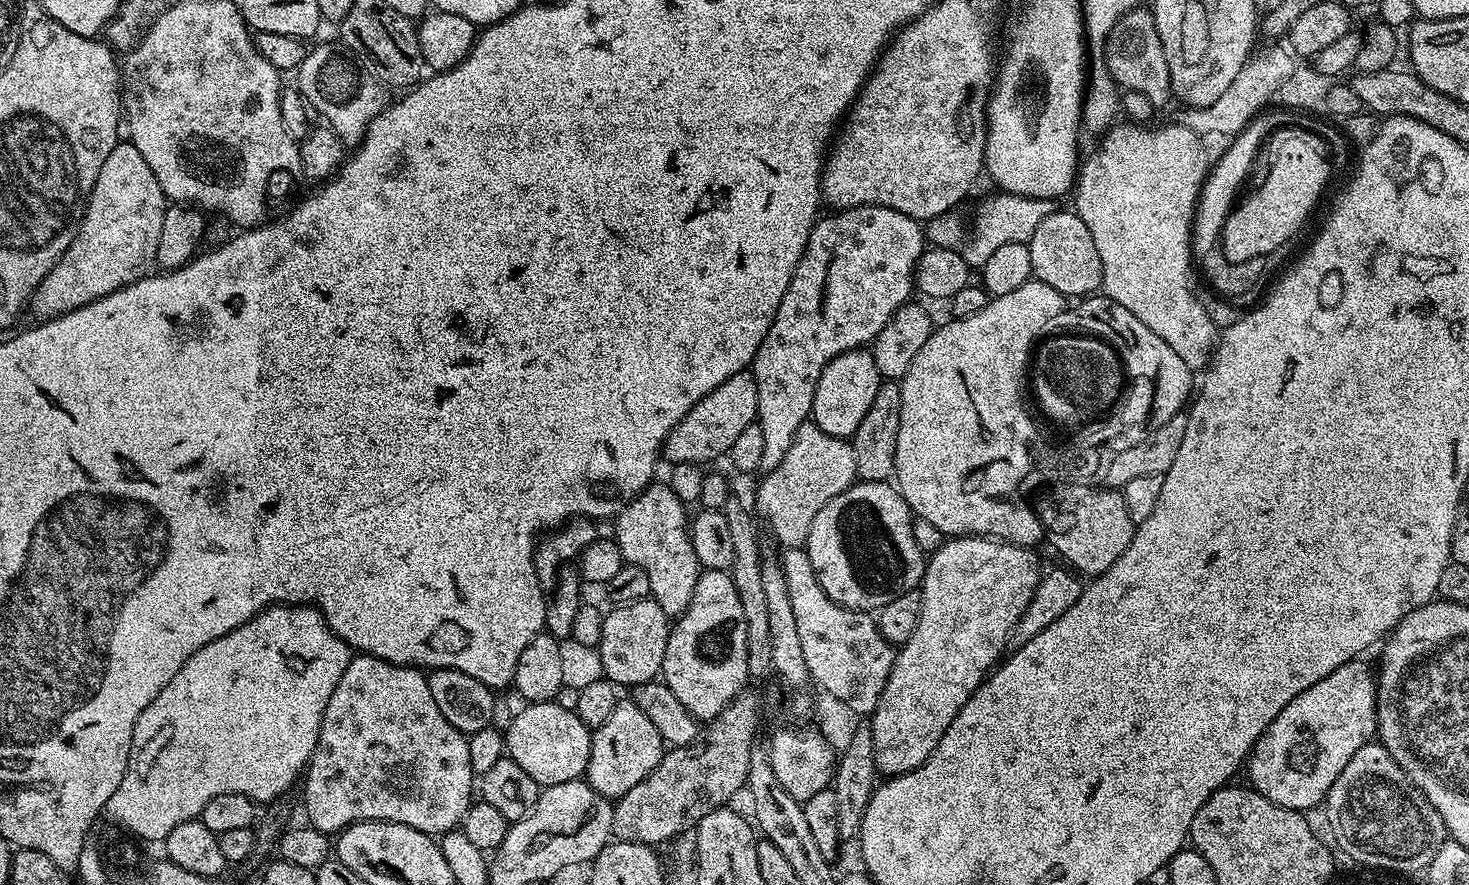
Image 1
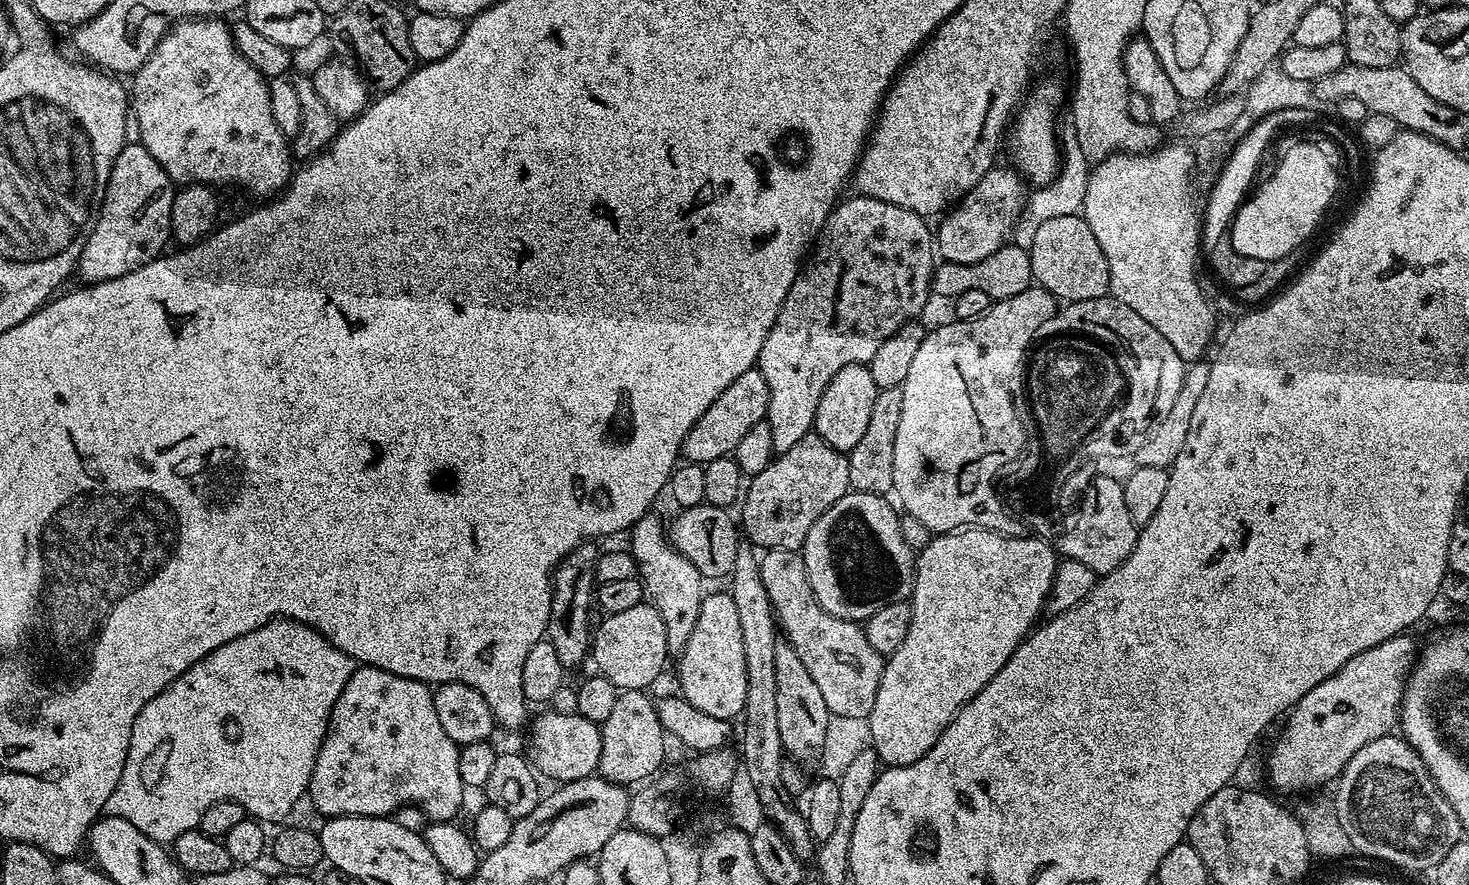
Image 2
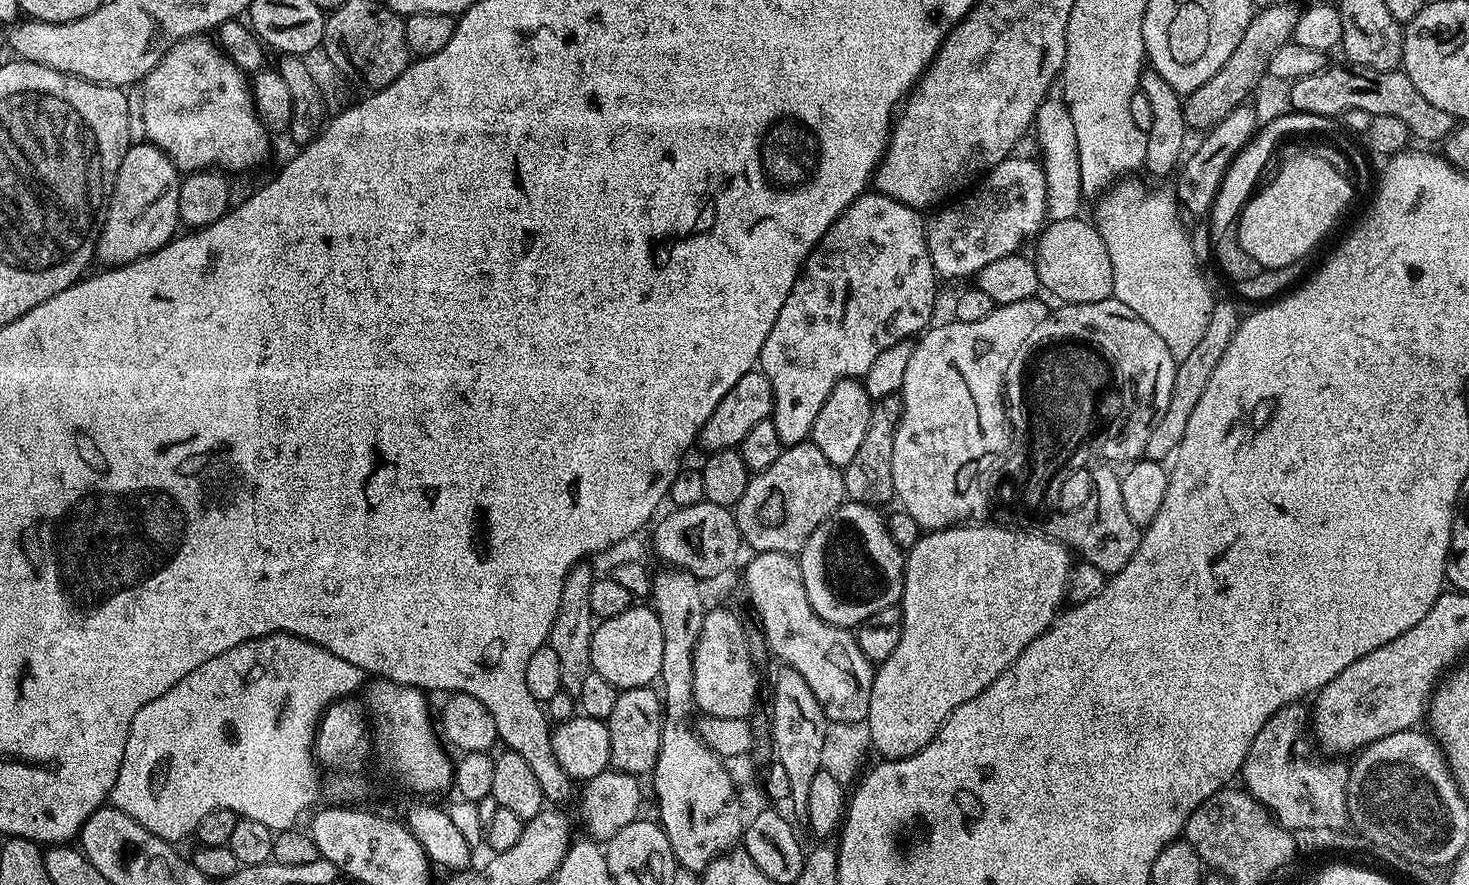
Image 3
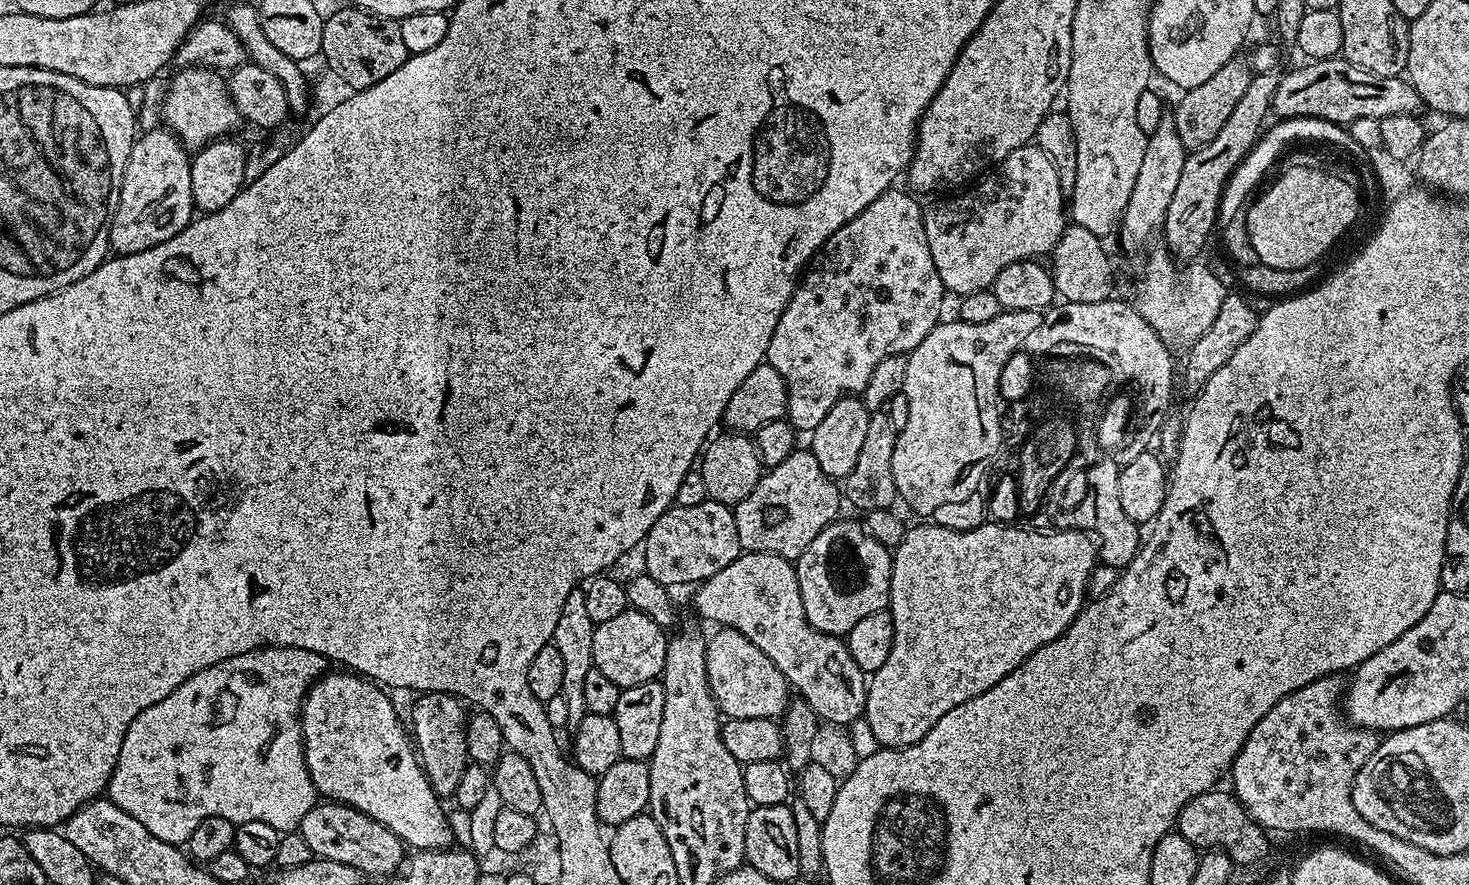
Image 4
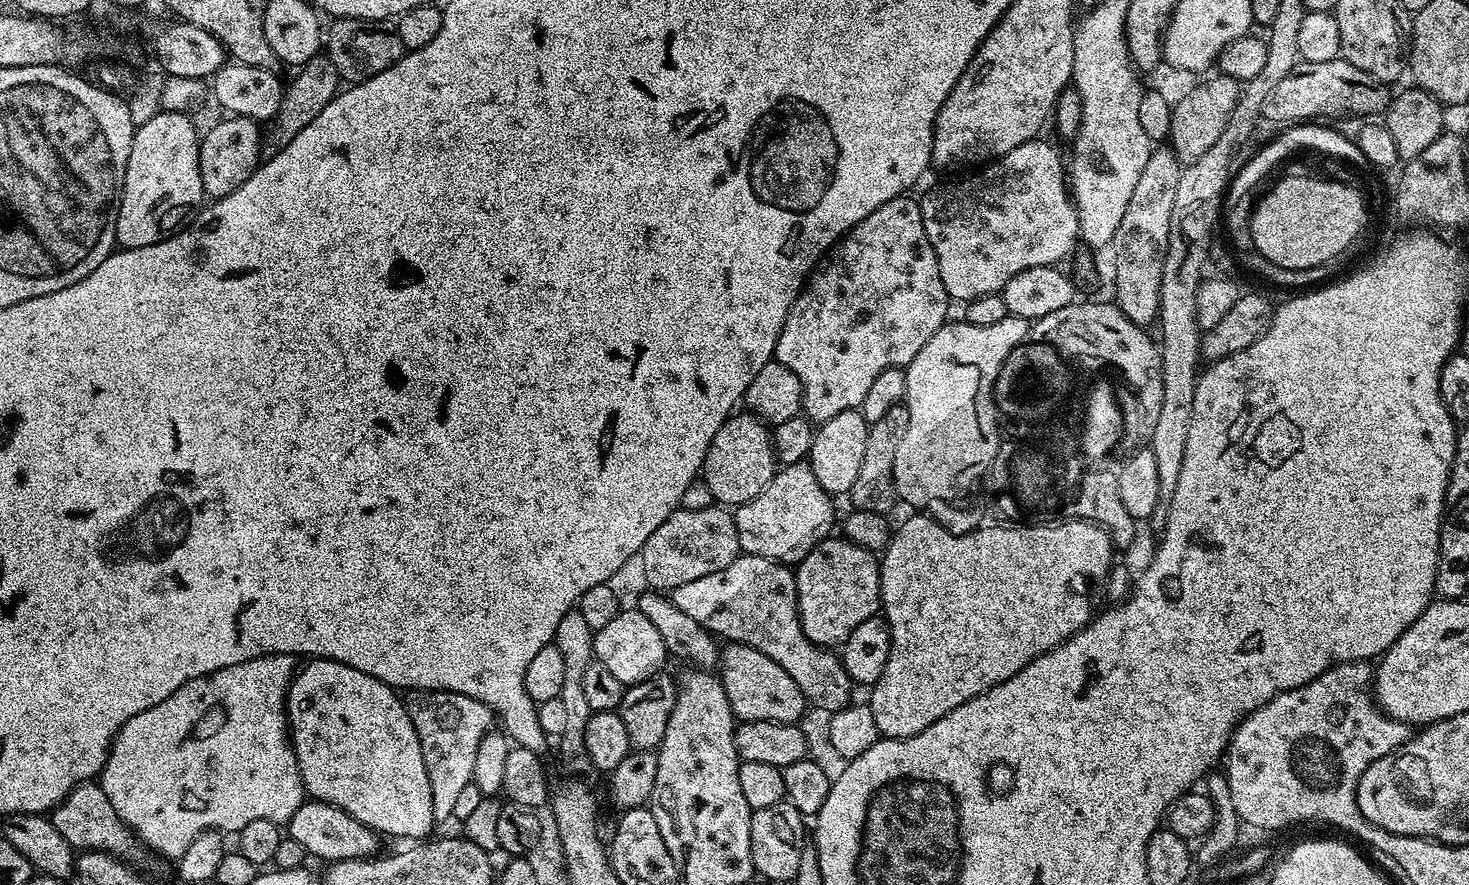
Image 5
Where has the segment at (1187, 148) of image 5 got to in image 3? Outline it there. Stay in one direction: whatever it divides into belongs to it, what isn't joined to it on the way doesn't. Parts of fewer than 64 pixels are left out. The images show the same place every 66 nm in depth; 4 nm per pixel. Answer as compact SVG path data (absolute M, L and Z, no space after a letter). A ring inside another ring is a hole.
M1278 2L1269 8L1259 9L1253 15L1251 22L1246 26L1246 34L1242 34L1242 42L1234 46L1234 54L1226 58L1222 70L1206 82L1206 86L1198 86L1198 90L1187 93L1184 100L1184 123L1189 129L1201 128L1207 130L1213 128L1230 110L1241 107L1253 95L1259 80L1268 71L1270 54L1278 50L1278 46L1289 43L1294 34L1294 26L1298 26L1298 18L1301 9L1292 4Z

